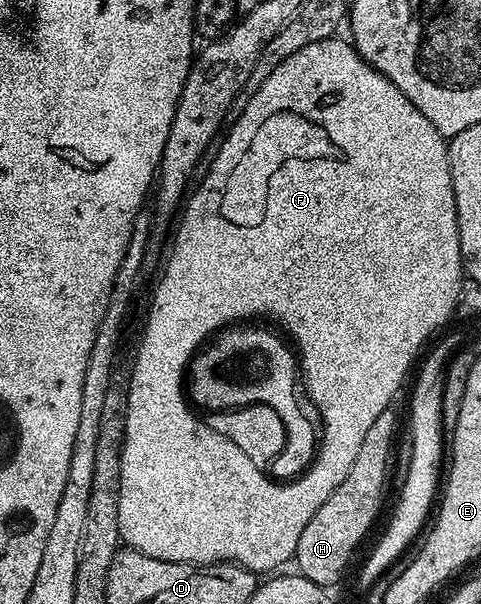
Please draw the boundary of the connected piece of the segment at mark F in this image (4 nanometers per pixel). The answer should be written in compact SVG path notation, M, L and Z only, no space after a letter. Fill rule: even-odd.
M334 38L334 39L332 39L332 40L320 40L320 41L319 41L319 42L311 42L311 46L303 46L303 50L295 50L295 54L291 54L291 58L287 58L287 59L286 59L286 60L284 60L284 61L283 61L283 62L279 62L279 66L275 66L275 70L271 70L271 74L270 74L270 75L269 75L269 77L268 77L268 78L266 78L266 79L265 79L265 81L264 81L264 82L263 82L263 86L259 86L259 87L258 87L258 88L254 88L254 89L252 89L252 92L251 92L251 95L253 95L253 97L251 97L251 98L250 98L250 100L249 100L249 101L247 101L247 102L246 102L246 104L245 104L245 109L243 109L243 110L242 110L242 112L241 112L241 113L239 113L239 114L238 114L238 116L237 116L237 121L235 121L235 122L234 122L234 124L233 124L233 125L231 125L231 124L232 124L232 123L230 123L230 124L229 124L229 125L228 125L228 128L229 128L229 127L230 127L230 128L229 128L229 133L227 133L227 132L228 132L228 128L227 128L227 131L226 131L226 132L225 132L225 133L224 133L224 136L225 136L225 135L226 135L226 136L225 136L225 141L223 141L223 142L222 142L222 144L221 144L221 149L219 149L219 150L218 150L218 152L217 152L217 153L215 153L215 152L216 152L216 151L214 151L214 152L213 152L213 153L212 153L212 156L213 156L213 155L214 155L214 156L213 156L213 161L211 161L211 160L212 160L212 156L211 156L211 159L210 159L210 160L209 160L209 161L208 161L208 164L209 164L209 163L210 163L210 164L209 164L209 169L207 169L207 170L206 170L206 172L205 172L205 177L203 177L203 178L202 178L202 180L201 180L201 185L199 185L199 186L198 186L198 188L197 188L197 189L195 189L195 188L196 188L196 187L194 187L194 188L193 188L193 189L192 189L192 192L191 192L191 195L190 195L190 196L189 196L189 197L188 197L188 199L186 199L186 200L185 200L185 201L184 201L184 204L183 204L183 209L184 209L184 208L185 208L185 213L183 213L183 214L182 214L182 216L181 216L181 225L179 225L179 226L178 226L178 228L177 228L177 237L175 237L175 238L174 238L174 240L173 240L173 249L171 249L171 250L170 250L170 252L169 252L169 261L167 261L167 262L166 262L166 264L165 264L165 273L163 273L163 274L162 274L162 276L161 276L161 281L159 281L159 282L158 282L158 284L157 284L157 289L155 289L155 290L154 290L154 292L153 292L153 305L151 305L151 306L150 306L150 308L149 308L149 317L147 317L147 318L146 318L146 320L145 320L145 333L143 333L143 334L142 334L142 335L141 335L141 336L139 336L139 343L140 343L140 344L142 344L142 346L147 346L147 348L151 348L151 350L155 350L155 352L135 352L135 359L136 359L136 360L137 360L137 361L139 361L139 362L143 362L143 364L147 364L147 366L131 366L131 371L130 371L130 372L129 372L129 374L130 374L130 376L129 376L129 377L127 377L127 383L128 383L128 385L129 385L129 393L128 393L128 394L127 394L127 410L126 410L126 411L125 411L125 441L124 441L124 442L123 442L123 450L122 450L122 451L121 451L121 477L120 477L120 478L119 478L119 534L120 534L120 535L121 535L121 540L122 540L122 541L124 541L124 543L125 543L125 544L126 544L126 545L128 545L128 547L130 547L130 548L134 548L134 549L135 549L135 550L136 550L136 552L142 552L142 553L143 553L143 554L147 554L147 555L148 555L148 556L150 556L150 557L151 557L151 558L159 558L159 559L160 559L160 560L166 560L166 561L167 561L167 562L183 562L183 563L184 563L184 564L220 564L220 563L222 563L222 562L232 562L232 563L234 563L234 564L242 564L242 566L244 566L244 567L245 567L245 568L248 568L248 569L249 569L249 571L251 571L251 572L256 572L256 573L258 573L258 574L264 574L264 572L269 572L269 571L270 571L270 572L269 572L269 573L272 573L272 572L273 572L273 571L274 571L274 570L277 570L277 569L273 569L273 570L272 570L272 568L277 568L277 567L279 567L279 566L280 566L280 564L285 564L285 563L287 563L287 562L288 562L288 560L289 560L289 563L290 563L290 561L292 561L292 560L293 560L293 559L294 559L294 557L296 557L296 555L297 555L297 547L298 547L298 546L299 546L299 538L300 538L300 536L301 536L301 535L303 535L303 529L304 529L304 528L306 528L306 527L307 527L307 522L311 522L311 518L312 518L312 517L313 517L313 515L314 515L314 514L315 514L315 510L319 510L319 506L323 506L323 502L327 502L327 498L331 498L331 494L335 494L335 486L339 486L339 482L343 482L343 478L347 478L347 473L349 473L349 472L350 472L350 471L351 471L351 465L353 465L353 464L354 464L354 462L355 462L355 458L356 458L356 456L358 456L358 454L359 454L359 450L360 450L360 448L361 448L361 447L362 447L362 446L363 446L363 438L367 438L367 434L368 434L368 432L370 432L370 431L371 431L371 426L375 426L375 418L379 418L379 414L383 414L383 413L384 413L384 412L387 412L387 411L390 411L390 408L391 408L391 405L392 405L392 404L389 404L389 403L391 403L391 402L392 402L392 400L393 400L393 399L395 399L395 398L396 398L396 396L397 396L397 391L399 391L399 390L400 390L400 388L401 388L401 383L403 383L403 382L404 382L404 380L405 380L405 375L407 375L407 374L408 374L408 372L409 372L409 367L411 367L411 366L412 366L412 364L413 364L413 359L415 359L415 358L416 358L416 356L417 356L417 351L419 351L419 350L420 350L420 348L421 348L421 347L423 347L423 346L424 346L424 344L425 344L425 339L427 339L427 338L428 338L428 336L429 336L429 335L431 335L431 334L432 334L432 332L433 332L433 331L435 331L435 330L436 330L436 328L441 328L441 327L443 327L443 326L444 326L444 324L445 324L445 323L447 323L447 322L448 322L448 320L449 320L449 315L451 315L451 316L453 316L453 315L454 315L454 313L456 313L456 311L457 311L457 302L458 302L458 300L459 300L459 298L460 298L460 296L461 296L461 292L462 292L462 289L463 289L463 265L462 265L462 263L461 263L461 247L460 247L460 246L459 246L459 226L458 226L458 225L457 225L457 211L456 211L456 210L455 210L455 194L454 194L454 193L453 193L453 183L452 183L452 182L451 182L451 170L450 170L450 169L449 169L449 145L448 145L448 143L447 143L447 140L446 140L446 137L444 137L444 136L441 136L441 135L440 135L440 134L439 134L439 130L435 130L435 126L431 126L431 122L427 122L427 118L423 118L423 114L419 114L419 110L418 110L418 109L417 109L417 108L416 108L416 107L415 107L415 106L414 106L414 105L413 105L413 104L412 104L412 103L411 103L411 101L410 101L410 100L408 100L408 98L407 98L407 97L405 97L405 95L404 95L404 94L403 94L403 90L399 90L399 89L398 89L398 88L396 88L396 87L395 87L395 86L394 86L394 84L392 84L392 83L391 83L391 81L389 81L389 80L388 80L388 79L387 79L387 78L386 78L386 77L385 77L385 75L383 75L383 74L382 74L382 72L377 72L377 71L376 71L376 70L374 70L374 69L373 69L373 67L371 67L371 66L370 66L370 65L369 65L369 64L368 64L368 63L367 63L367 62L366 62L366 60L365 60L365 59L364 59L364 58L362 58L362 56L360 56L360 55L359 55L359 53L357 53L357 50L356 50L356 48L354 48L354 47L353 47L353 45L352 45L352 43L350 43L350 41L349 41L349 40L348 40L348 39L345 39L345 40L341 40L341 39L342 39L342 38ZM205 316L211 316L211 318L215 318L215 321L214 321L214 322L213 322L213 323L212 323L212 324L213 324L213 325L214 325L214 324L225 324L225 323L227 323L227 322L232 322L232 321L234 321L234 319L235 319L235 318L239 318L239 319L241 319L241 320L243 320L243 321L246 321L246 322L256 322L256 321L260 321L260 320L262 320L262 321L272 321L272 323L273 323L273 324L274 324L274 325L276 325L276 327L277 327L277 328L278 328L278 329L280 329L280 331L281 331L281 332L282 332L282 333L284 333L284 335L285 335L285 336L286 336L286 337L288 337L288 339L289 339L289 340L290 340L290 341L291 341L291 344L292 344L292 347L293 347L293 348L294 348L294 349L295 349L295 355L296 355L296 357L297 357L297 359L298 359L298 361L299 361L299 372L300 372L300 375L301 375L301 376L302 376L302 377L303 377L303 388L304 388L304 391L309 391L309 390L315 390L315 398L316 398L316 400L318 400L318 402L319 402L319 403L320 403L320 405L322 405L322 406L323 406L323 411L324 411L324 415L323 415L323 431L324 431L324 437L323 437L323 438L324 438L324 439L325 439L325 447L324 447L324 449L323 449L323 450L322 450L322 452L321 452L321 461L319 461L319 466L318 466L318 468L311 468L311 470L307 470L307 471L306 471L306 472L304 472L304 474L302 474L302 476L299 476L299 477L296 477L296 478L293 478L293 479L290 479L290 481L291 481L291 482L290 482L290 484L276 484L276 482L275 482L275 481L273 481L273 480L268 480L268 478L267 478L267 477L265 477L265 475L266 475L266 473L265 473L265 472L264 472L264 471L262 471L262 469L259 469L259 468L257 468L257 467L256 467L256 466L254 466L254 464L250 464L250 462L249 462L249 459L247 459L247 458L246 458L246 455L245 455L245 454L243 454L243 450L239 450L239 446L238 446L238 445L237 445L237 444L236 444L236 443L235 443L235 442L231 442L231 441L230 441L230 440L229 440L229 439L228 439L228 438L211 438L211 437L209 437L209 436L208 436L208 435L207 435L207 433L206 433L206 431L205 431L205 428L201 428L201 427L199 427L199 428L197 428L197 423L196 423L196 422L195 422L195 421L194 421L194 420L193 420L193 416L189 416L189 412L185 412L185 404L181 404L181 388L177 388L177 380L181 380L181 364L185 364L185 356L189 356L189 348L193 348L193 344L196 344L196 342L197 342L197 340L198 340L198 338L199 338L199 332L200 332L200 330L197 330L197 329L196 329L196 330L191 330L191 326L189 326L189 320L197 320L197 321L199 321L199 322L200 322L200 324L201 324L201 325L203 325L203 318L205 318Z

